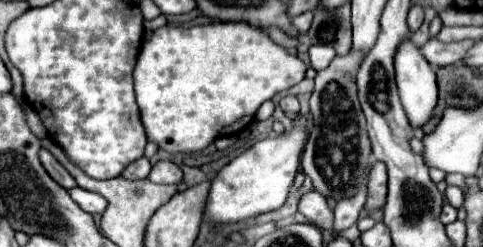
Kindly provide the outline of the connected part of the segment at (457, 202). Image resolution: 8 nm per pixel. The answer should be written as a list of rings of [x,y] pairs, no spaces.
[[[448,186],[446,188],[446,200],[448,200],[450,206],[460,208],[462,206],[462,198],[464,198],[464,194],[462,194],[460,188],[456,188],[456,186]]]

